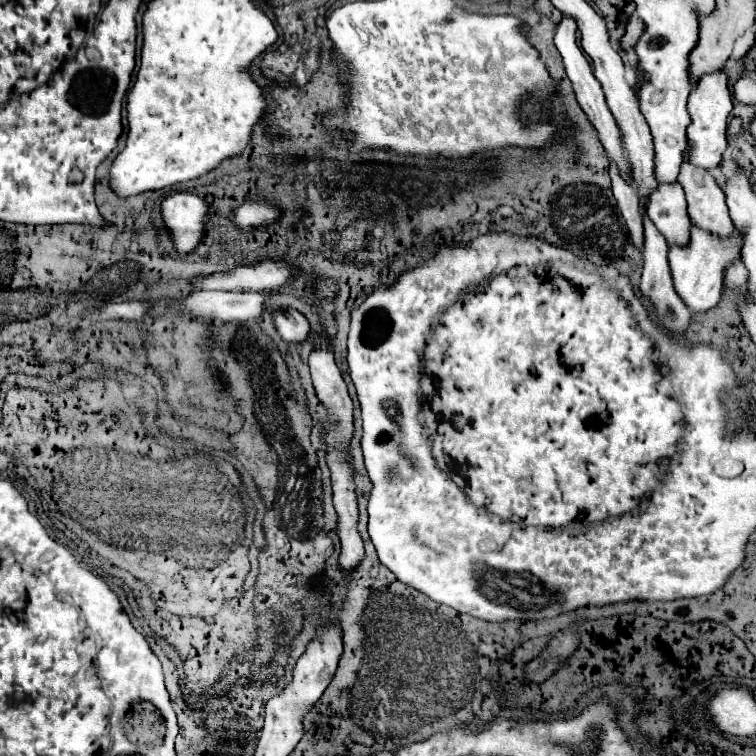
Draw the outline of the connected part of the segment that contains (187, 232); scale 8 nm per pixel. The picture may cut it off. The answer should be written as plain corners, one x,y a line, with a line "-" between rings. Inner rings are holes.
174,193
162,203
162,217
166,227
174,235
176,249
190,253
196,249
204,235
204,221
208,217
208,205
202,197
192,193

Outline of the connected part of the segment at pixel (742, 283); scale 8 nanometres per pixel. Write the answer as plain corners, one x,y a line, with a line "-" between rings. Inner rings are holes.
742,259
734,261
728,271
726,271
726,281
724,287
734,289
734,291
750,291
750,283
748,283
748,271
742,263

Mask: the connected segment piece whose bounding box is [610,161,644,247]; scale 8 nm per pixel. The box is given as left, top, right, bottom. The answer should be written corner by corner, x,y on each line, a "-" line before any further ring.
610,161
610,179
614,199
618,201
618,209
622,211
622,217
630,229
630,235
636,247
642,247
644,245
644,227
642,227
642,217
640,217
638,193
630,181
620,176
616,163
612,161

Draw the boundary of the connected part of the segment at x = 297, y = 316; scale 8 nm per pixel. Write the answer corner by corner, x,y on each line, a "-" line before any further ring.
286,307
284,311
276,311
272,321
284,341
308,341
312,335
310,323
296,309

